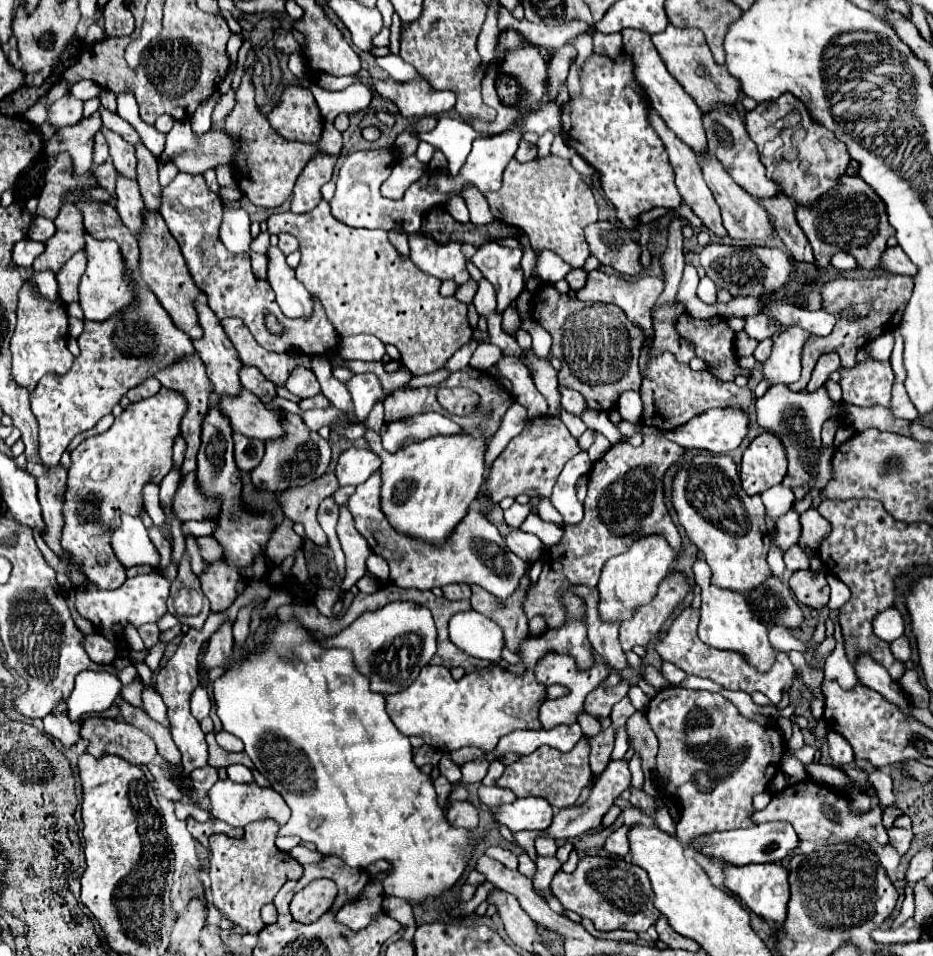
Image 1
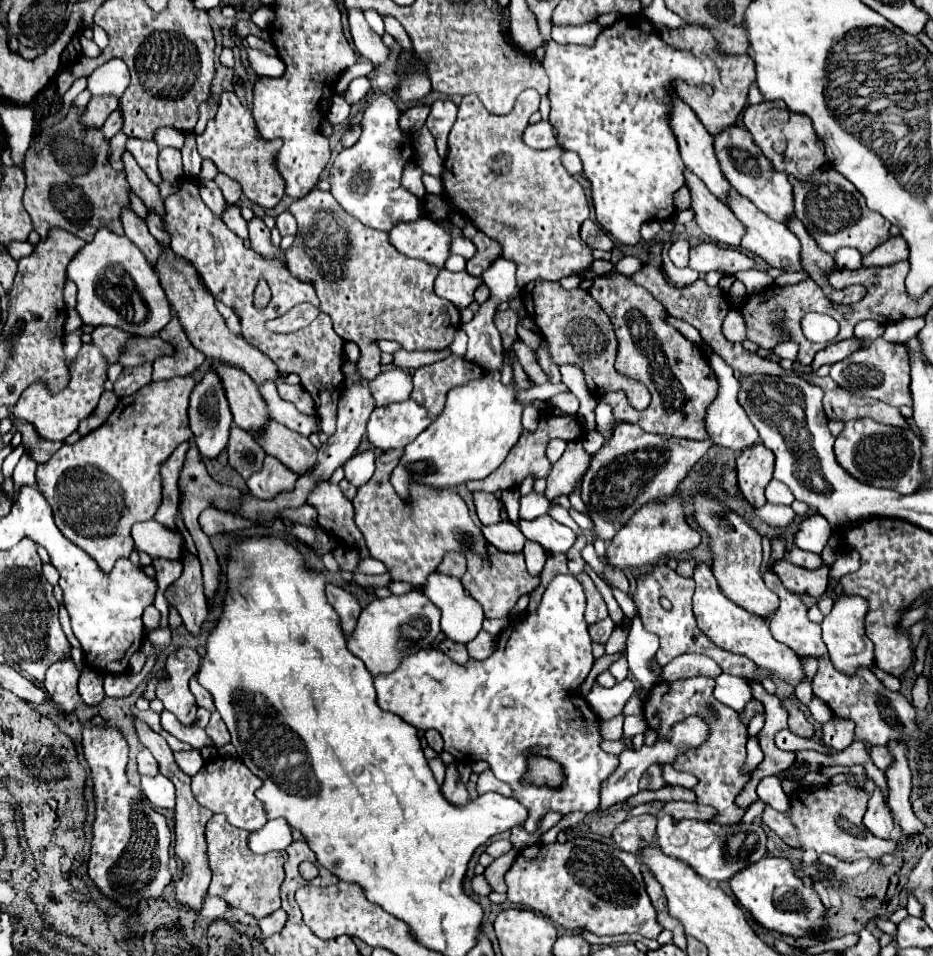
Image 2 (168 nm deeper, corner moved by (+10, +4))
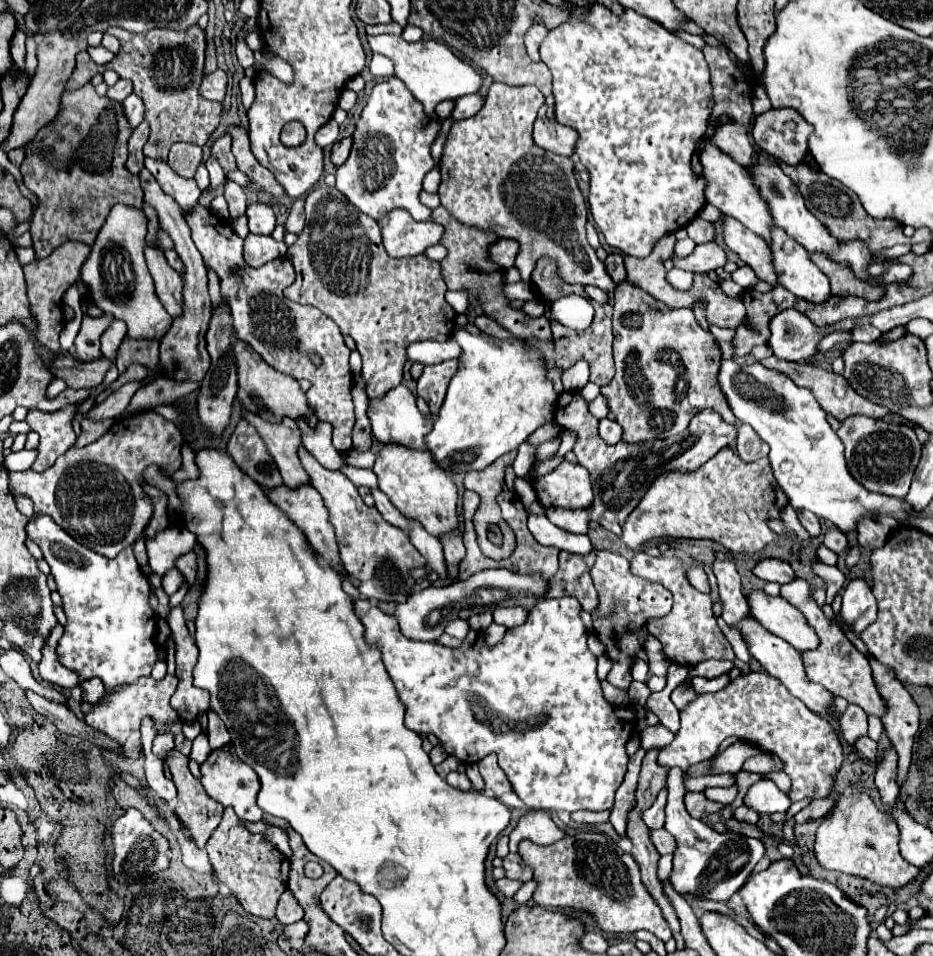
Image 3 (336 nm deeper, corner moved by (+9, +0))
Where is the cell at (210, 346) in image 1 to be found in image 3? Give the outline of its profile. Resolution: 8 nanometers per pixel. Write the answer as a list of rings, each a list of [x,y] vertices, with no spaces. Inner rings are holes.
[[[243,410],[243,416],[259,430],[261,438],[265,438],[269,454],[273,456],[273,460],[283,476],[285,486],[295,490],[303,484],[309,484],[309,474],[305,474],[305,468],[301,466],[301,460],[297,454],[299,448],[303,446],[301,428],[297,426],[297,422],[291,418],[285,418],[285,422],[281,422],[279,426],[273,426],[269,422],[253,416],[247,410]]]

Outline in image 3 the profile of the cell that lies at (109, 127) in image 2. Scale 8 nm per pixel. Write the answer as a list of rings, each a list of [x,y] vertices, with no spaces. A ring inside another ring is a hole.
[[[131,94],[125,102],[125,114],[127,114],[127,120],[131,122],[131,126],[139,126],[143,122],[143,114],[145,114],[145,106],[141,102],[141,98],[137,98],[137,94]]]

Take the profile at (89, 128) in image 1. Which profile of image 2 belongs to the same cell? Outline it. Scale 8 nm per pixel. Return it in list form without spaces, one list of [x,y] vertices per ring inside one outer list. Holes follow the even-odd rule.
[[[94,96],[86,110],[80,114],[80,124],[84,128],[100,128],[104,120],[118,108],[118,100],[114,96]]]

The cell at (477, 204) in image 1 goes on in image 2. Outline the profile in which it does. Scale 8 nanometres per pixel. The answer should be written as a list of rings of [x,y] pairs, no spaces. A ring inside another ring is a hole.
[[[436,100],[432,104],[432,110],[430,110],[430,116],[426,120],[426,126],[428,130],[432,132],[432,136],[436,138],[436,144],[438,144],[438,152],[440,156],[446,156],[448,154],[448,132],[456,120],[456,104],[452,100]]]

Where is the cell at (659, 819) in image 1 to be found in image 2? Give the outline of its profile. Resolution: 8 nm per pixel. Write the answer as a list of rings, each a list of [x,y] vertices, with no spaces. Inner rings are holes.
[[[672,816],[658,818],[656,844],[664,854],[676,860],[682,860],[702,878],[714,880],[714,882],[730,880],[738,870],[764,858],[768,852],[766,834],[758,824],[740,822],[732,826],[720,826],[714,822],[702,822],[702,820],[674,820]]]

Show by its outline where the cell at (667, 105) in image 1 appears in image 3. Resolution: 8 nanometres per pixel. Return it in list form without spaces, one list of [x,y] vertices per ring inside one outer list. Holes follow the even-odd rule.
[[[699,140],[697,148],[699,148],[699,156],[701,156],[699,160],[703,164],[703,172],[709,180],[709,186],[705,190],[707,202],[717,206],[723,214],[739,220],[743,226],[747,226],[751,232],[761,236],[771,246],[773,216],[769,214],[767,202],[761,198],[761,192],[759,192],[757,184],[753,182],[753,178],[747,174],[747,170],[743,166],[739,166],[737,162],[733,162],[733,158],[729,158],[725,152],[721,152],[713,144],[703,144],[703,140]]]

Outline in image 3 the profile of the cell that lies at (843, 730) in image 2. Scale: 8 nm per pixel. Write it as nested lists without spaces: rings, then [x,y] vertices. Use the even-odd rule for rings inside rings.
[[[849,704],[839,720],[839,730],[841,730],[841,736],[849,744],[853,744],[859,736],[867,734],[867,714],[859,706]]]

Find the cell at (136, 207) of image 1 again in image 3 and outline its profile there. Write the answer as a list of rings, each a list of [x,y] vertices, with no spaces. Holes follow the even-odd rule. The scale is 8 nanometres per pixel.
[[[145,246],[145,258],[149,264],[149,272],[155,280],[155,292],[165,310],[177,318],[181,316],[181,292],[183,292],[183,278],[167,264],[161,250],[155,250],[153,246]]]

